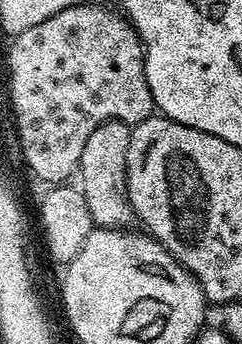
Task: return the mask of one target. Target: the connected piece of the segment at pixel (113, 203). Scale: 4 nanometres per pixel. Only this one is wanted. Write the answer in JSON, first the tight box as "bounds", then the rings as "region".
{"bounds":[79,119,134,229],"region":[[[109,119],[106,123],[100,123],[91,137],[87,137],[87,145],[83,145],[83,157],[79,164],[79,189],[85,194],[87,209],[91,209],[91,217],[97,227],[129,229],[134,226],[133,207],[125,189],[130,130],[130,124]]]}

